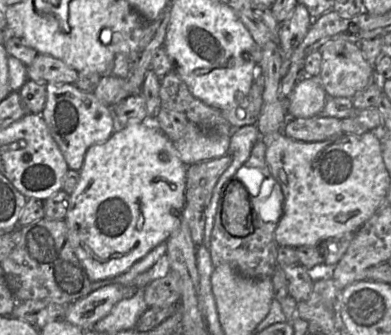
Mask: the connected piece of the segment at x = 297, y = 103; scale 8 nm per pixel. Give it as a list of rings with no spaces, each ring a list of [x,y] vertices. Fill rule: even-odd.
[[[318,76],[303,77],[286,101],[286,112],[293,119],[319,115],[326,103],[326,92]]]

